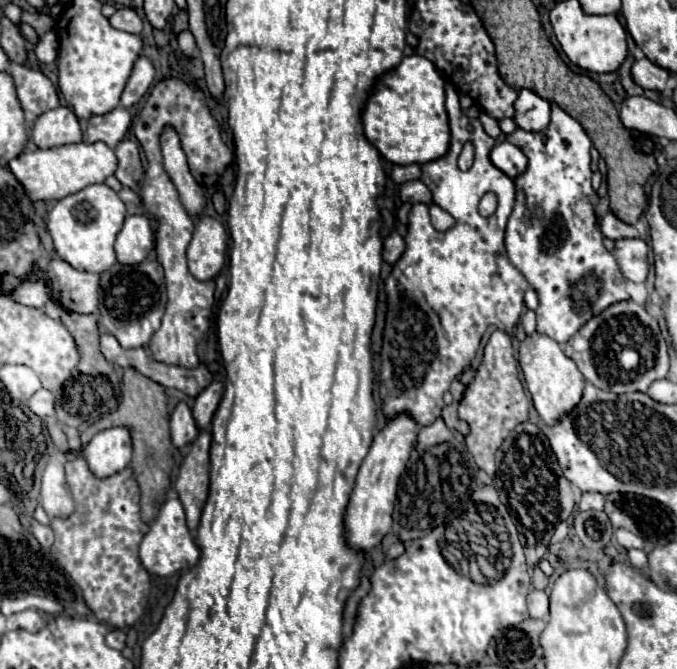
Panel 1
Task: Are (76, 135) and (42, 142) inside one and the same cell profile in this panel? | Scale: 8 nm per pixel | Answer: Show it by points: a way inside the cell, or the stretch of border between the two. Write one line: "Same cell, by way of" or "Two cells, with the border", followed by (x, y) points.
Same cell, by way of (59, 139)

